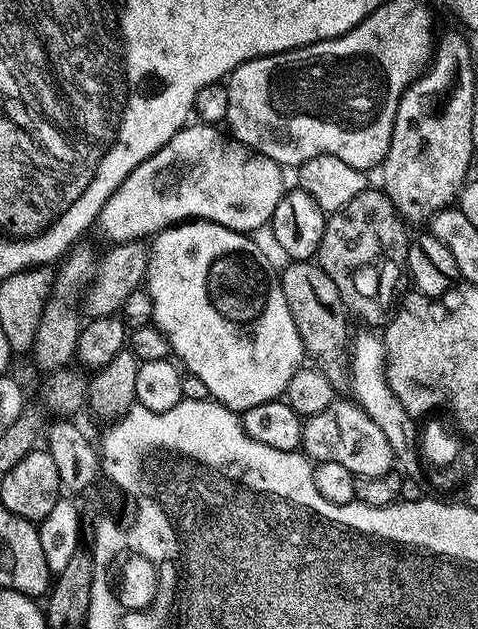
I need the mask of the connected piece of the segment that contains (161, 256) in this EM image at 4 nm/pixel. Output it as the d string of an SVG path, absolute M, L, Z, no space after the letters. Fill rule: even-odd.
M185 220L180 224L170 225L167 229L161 230L154 235L150 242L145 288L153 299L153 315L155 316L153 325L167 338L170 352L177 358L178 364L186 372L197 375L197 379L203 380L205 387L209 387L211 397L221 402L226 409L242 411L249 407L257 407L257 403L280 400L286 394L289 379L293 379L295 372L304 364L303 340L297 331L297 323L293 323L289 303L285 303L285 291L281 287L279 278L280 274L269 265L264 255L261 255L260 248L253 243L250 235L230 230L229 227L223 227L215 222Z

